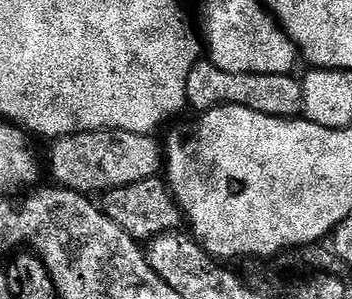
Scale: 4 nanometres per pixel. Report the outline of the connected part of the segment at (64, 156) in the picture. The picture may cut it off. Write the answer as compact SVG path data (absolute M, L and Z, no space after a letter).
M87 131L77 135L68 135L64 139L55 140L52 147L52 175L57 184L67 187L69 191L81 193L103 193L116 187L134 185L138 181L155 180L156 174L162 171L162 147L155 143L152 135L139 135L125 131Z

